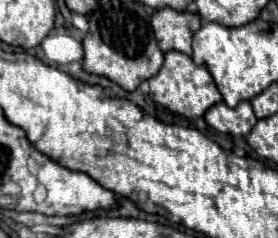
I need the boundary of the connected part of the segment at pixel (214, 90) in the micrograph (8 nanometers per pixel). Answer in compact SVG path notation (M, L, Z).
M168 51L164 55L162 69L158 71L158 75L148 79L148 83L150 83L152 99L156 103L170 109L172 113L178 113L178 115L184 115L184 117L190 117L190 119L202 117L212 105L222 101L222 95L220 95L214 79L210 77L208 69L194 65L194 61L188 55L178 53L178 51Z

